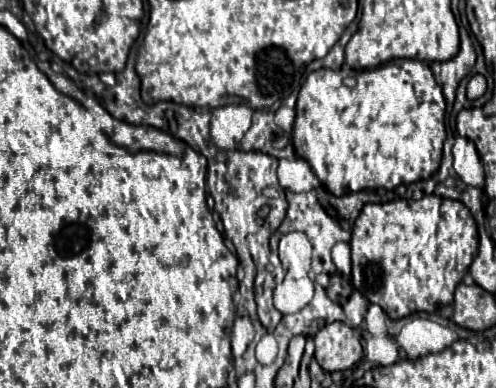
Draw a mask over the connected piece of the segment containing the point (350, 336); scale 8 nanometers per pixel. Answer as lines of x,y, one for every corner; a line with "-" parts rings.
332,322
314,336
316,362
326,370
346,370
364,358
360,337
344,322

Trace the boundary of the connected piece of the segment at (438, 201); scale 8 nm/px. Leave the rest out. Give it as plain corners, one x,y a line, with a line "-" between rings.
430,194
420,200
400,198
400,200
392,200
386,204
366,204
354,222
350,246
352,246
352,284
354,284
354,288
362,296
366,296
372,304
378,304
392,320
400,320
400,318
410,316
414,312
438,312
442,306
448,306
454,302
454,290
462,282
462,276
468,272
468,266
472,264
472,260
478,252
478,230
476,230
476,222
474,222
470,210
464,204
458,204
458,200
442,200
440,196

